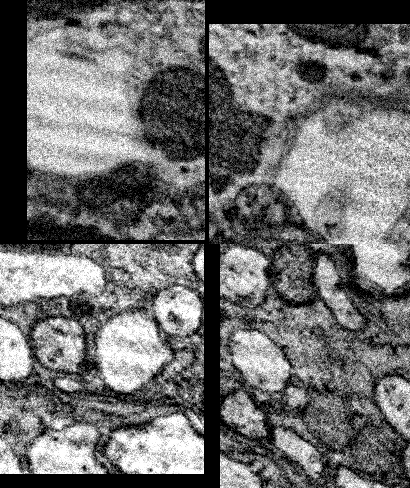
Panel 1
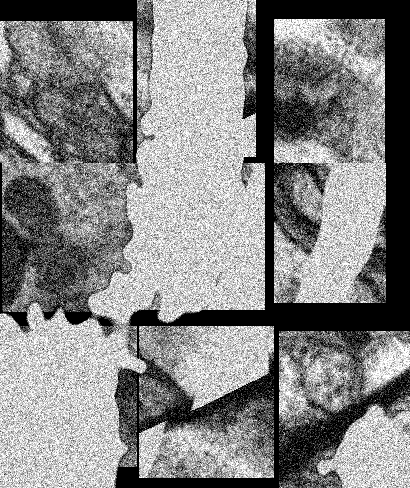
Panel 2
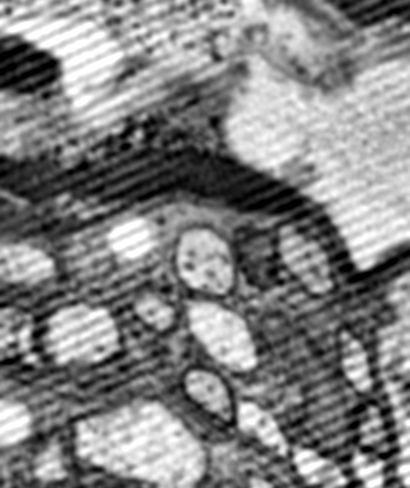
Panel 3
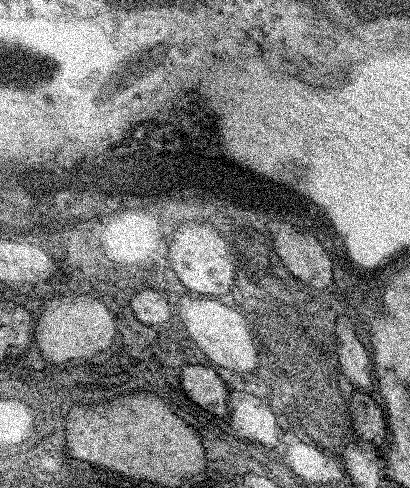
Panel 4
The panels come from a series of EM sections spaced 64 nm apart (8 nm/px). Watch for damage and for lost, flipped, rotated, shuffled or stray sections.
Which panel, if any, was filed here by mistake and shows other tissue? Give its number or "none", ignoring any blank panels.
none

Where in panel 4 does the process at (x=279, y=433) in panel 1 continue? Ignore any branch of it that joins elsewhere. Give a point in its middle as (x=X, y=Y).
(x=250, y=418)

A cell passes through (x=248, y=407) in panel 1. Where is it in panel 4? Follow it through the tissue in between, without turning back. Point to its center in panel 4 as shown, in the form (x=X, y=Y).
(x=203, y=385)

